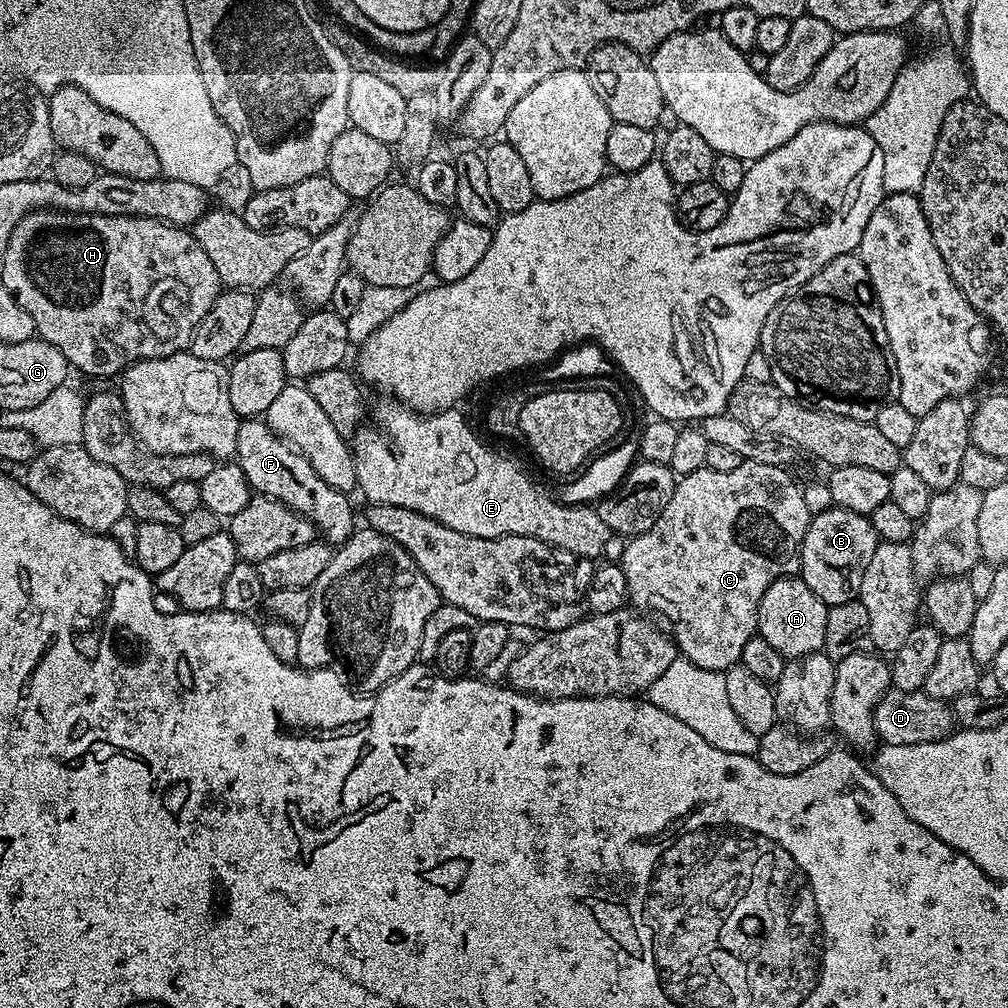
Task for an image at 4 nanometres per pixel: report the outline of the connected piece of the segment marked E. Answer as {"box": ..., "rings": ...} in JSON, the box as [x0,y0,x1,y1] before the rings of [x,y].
{"box":[350,398,610,561],"rings":[[[391,398],[385,400],[385,404],[376,408],[376,428],[365,427],[357,431],[350,444],[356,467],[356,488],[364,491],[368,504],[402,506],[406,510],[426,514],[426,518],[434,518],[444,526],[450,526],[450,530],[459,530],[474,538],[538,538],[550,546],[591,561],[607,550],[610,533],[606,522],[598,518],[595,507],[564,504],[555,495],[547,496],[514,461],[487,448],[476,437],[475,430],[468,425],[460,410],[448,408],[445,412],[421,414]]]}

